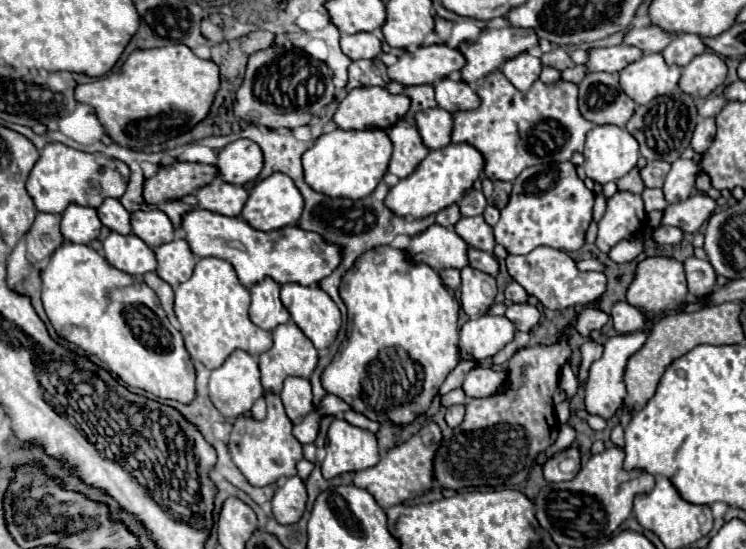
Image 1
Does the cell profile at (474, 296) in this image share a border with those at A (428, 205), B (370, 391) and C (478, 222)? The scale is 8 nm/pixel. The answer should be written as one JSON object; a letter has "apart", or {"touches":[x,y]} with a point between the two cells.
{"A":"apart","B":{"touches":[458,299]},"C":"apart"}

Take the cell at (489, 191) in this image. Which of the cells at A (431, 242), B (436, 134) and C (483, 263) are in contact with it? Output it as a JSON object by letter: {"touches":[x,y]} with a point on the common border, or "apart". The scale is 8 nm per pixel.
{"A":"apart","B":"apart","C":"apart"}

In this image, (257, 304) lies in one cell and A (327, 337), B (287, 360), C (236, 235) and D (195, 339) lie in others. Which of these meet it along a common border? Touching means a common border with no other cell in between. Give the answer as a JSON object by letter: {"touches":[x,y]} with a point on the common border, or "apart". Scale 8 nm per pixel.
{"A":{"touches":[283,304]},"B":{"touches":[280,325]},"C":{"touches":[263,279]},"D":{"touches":[249,314]}}

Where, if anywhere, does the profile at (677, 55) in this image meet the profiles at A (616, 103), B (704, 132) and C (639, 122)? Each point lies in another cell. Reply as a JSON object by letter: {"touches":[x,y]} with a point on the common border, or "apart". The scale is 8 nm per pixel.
{"A":"apart","B":"apart","C":"apart"}

